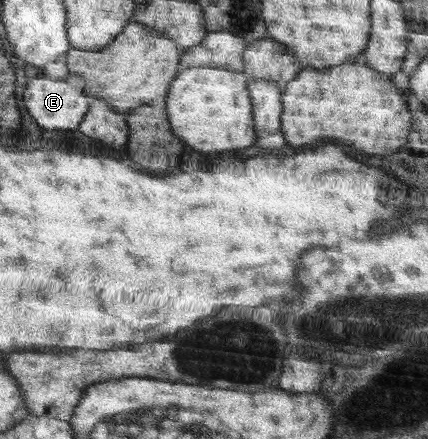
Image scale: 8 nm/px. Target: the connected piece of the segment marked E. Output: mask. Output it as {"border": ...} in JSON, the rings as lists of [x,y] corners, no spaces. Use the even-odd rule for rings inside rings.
{"border":[[[53,71],[42,72],[39,76],[29,82],[29,86],[23,94],[23,102],[25,102],[31,118],[41,128],[47,128],[47,130],[73,130],[73,128],[77,128],[89,110],[89,98],[83,94],[85,90],[71,86],[69,82],[63,82],[63,80],[51,80],[57,76],[57,74],[53,74]]]}

